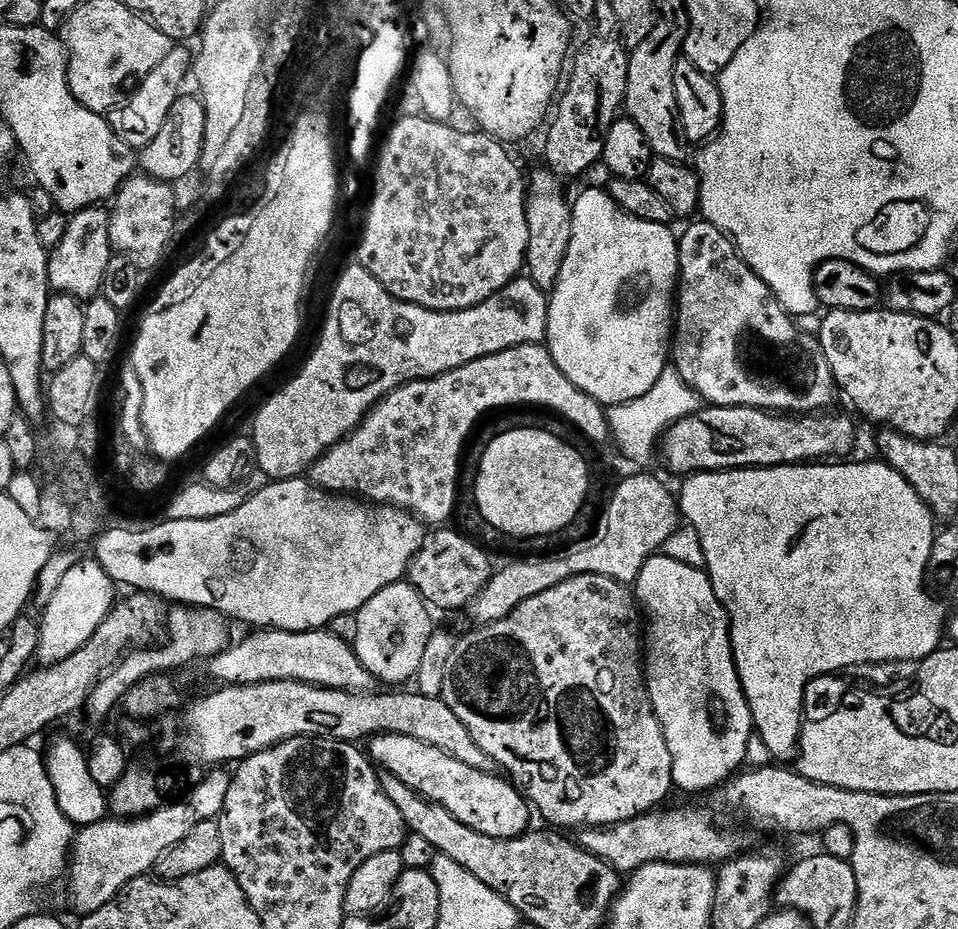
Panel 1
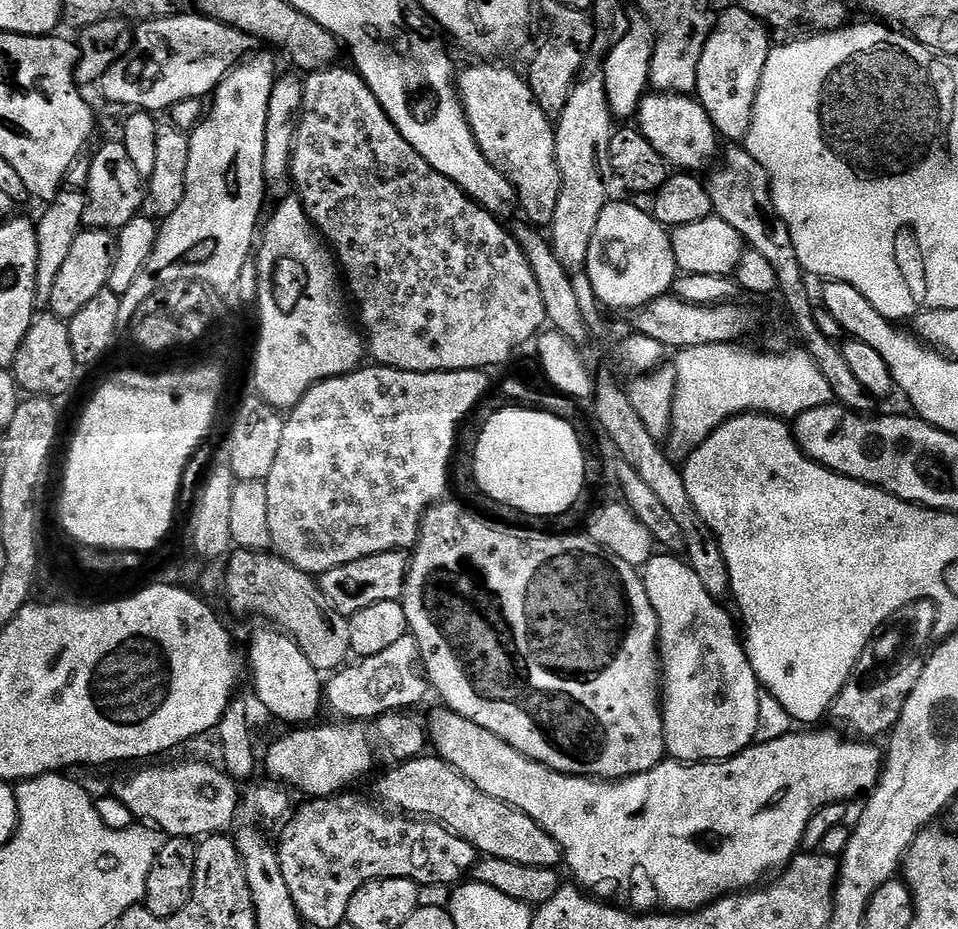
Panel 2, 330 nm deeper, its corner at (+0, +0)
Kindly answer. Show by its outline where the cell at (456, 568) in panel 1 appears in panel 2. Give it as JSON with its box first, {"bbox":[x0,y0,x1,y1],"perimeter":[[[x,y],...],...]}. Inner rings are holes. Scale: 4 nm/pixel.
{"bbox":[318,551,409,618],"perimeter":[[[407,551],[383,552],[358,558],[358,562],[346,562],[346,566],[334,566],[334,570],[318,577],[318,583],[330,606],[334,606],[334,610],[343,616],[351,618],[355,612],[366,610],[366,606],[374,606],[374,602],[403,601],[409,563]]]}

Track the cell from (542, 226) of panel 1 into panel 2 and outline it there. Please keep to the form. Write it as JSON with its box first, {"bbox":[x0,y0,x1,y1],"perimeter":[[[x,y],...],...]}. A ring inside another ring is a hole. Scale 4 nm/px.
{"bbox":[459,62,560,226],"perimeter":[[[476,62],[473,68],[459,73],[460,102],[468,119],[470,130],[482,154],[512,183],[515,199],[524,207],[527,223],[532,226],[551,225],[554,210],[558,207],[560,171],[556,161],[556,130],[553,121],[543,112],[534,98],[527,79],[512,68],[499,68],[496,62]]]}

